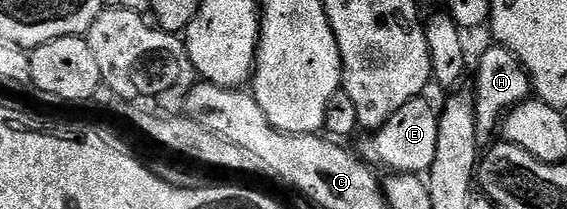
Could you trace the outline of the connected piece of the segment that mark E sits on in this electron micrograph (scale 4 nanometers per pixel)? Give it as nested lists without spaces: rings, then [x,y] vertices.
[[[417,97],[406,101],[386,125],[375,128],[369,139],[360,143],[359,158],[373,168],[385,167],[388,173],[403,173],[414,175],[431,172],[434,165],[434,152],[438,149],[438,121],[437,108],[427,103],[427,98]]]

